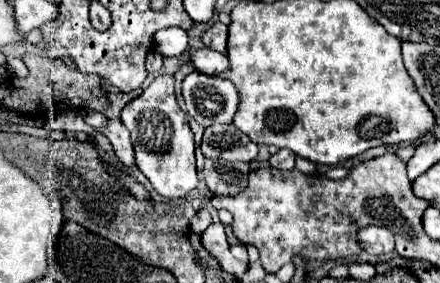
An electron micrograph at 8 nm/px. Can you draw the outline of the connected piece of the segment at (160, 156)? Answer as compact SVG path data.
M174 75L156 77L140 97L132 99L122 109L120 119L130 131L136 153L136 165L160 195L168 199L178 199L198 185L194 133L190 129L186 113L178 107L174 93Z

